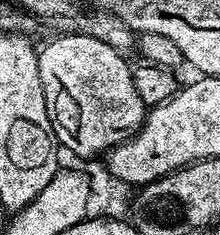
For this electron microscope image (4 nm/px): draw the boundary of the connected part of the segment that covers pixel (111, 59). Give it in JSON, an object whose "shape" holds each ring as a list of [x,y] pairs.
{"shape":[[[60,33],[45,49],[39,50],[38,75],[42,79],[46,111],[57,142],[65,150],[68,148],[80,157],[96,157],[99,153],[101,156],[116,145],[129,141],[140,130],[146,106],[134,88],[133,66],[128,65],[128,60],[125,54],[114,51],[110,43],[102,43],[102,39],[94,39],[85,33]]]}

